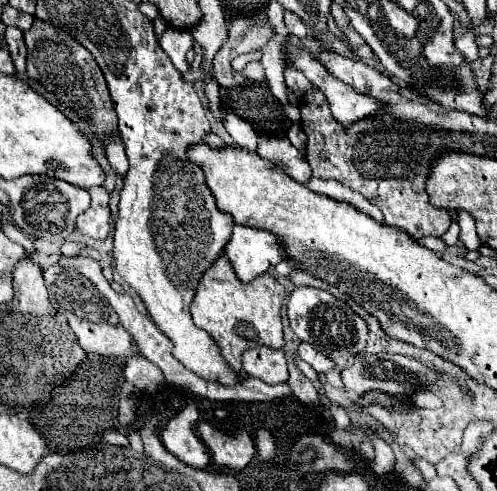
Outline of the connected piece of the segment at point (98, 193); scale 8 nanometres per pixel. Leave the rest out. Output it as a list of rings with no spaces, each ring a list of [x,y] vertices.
[[[95,186],[89,190],[91,206],[77,218],[77,230],[87,236],[87,240],[103,240],[111,232],[111,212],[109,212],[109,194]]]

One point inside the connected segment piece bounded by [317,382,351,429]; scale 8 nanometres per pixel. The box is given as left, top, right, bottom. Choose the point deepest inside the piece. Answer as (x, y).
(340, 418)

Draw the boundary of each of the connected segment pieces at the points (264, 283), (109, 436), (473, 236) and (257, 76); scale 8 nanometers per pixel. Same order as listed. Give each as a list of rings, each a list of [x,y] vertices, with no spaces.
[[[221,256],[203,276],[199,282],[191,316],[195,326],[207,330],[219,350],[221,356],[229,360],[229,364],[237,370],[239,354],[249,346],[269,346],[269,348],[281,348],[283,346],[283,326],[281,320],[281,306],[285,298],[285,288],[269,274],[261,274],[257,280],[243,284],[235,272],[231,272],[231,264],[227,264],[227,258]]]
[[[107,430],[107,432],[103,432],[103,442],[105,442],[105,444],[119,444],[119,446],[127,446],[127,444],[129,444],[127,436],[121,434],[121,432],[117,432],[117,430]]]
[[[461,210],[457,224],[459,224],[459,242],[467,250],[477,250],[481,246],[481,240],[479,240],[479,236],[475,232],[475,220],[473,220],[473,216],[469,212]]]
[[[249,62],[247,68],[243,70],[243,74],[255,82],[265,82],[265,68],[261,66],[261,62]]]

